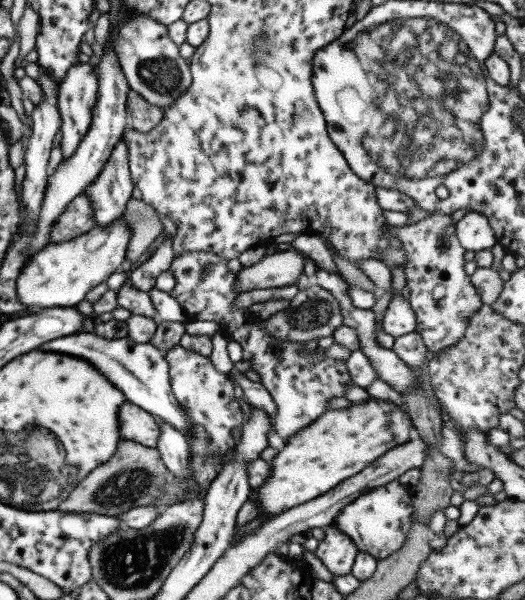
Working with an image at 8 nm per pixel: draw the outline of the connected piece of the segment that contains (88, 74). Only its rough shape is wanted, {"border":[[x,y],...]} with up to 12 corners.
{"border":[[72,66],[57,84],[61,160],[91,124],[95,66]]}

